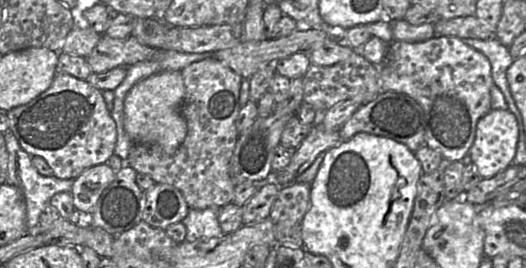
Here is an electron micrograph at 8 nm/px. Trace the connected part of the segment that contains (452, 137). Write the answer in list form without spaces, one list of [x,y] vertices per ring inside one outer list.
[[[435,36],[426,41],[418,42],[405,42],[405,41],[392,41],[389,44],[383,62],[378,65],[380,72],[381,92],[394,91],[406,94],[415,99],[422,107],[425,114],[425,143],[432,149],[439,151],[444,160],[447,162],[461,161],[465,155],[468,154],[470,147],[473,144],[476,134],[476,125],[478,120],[491,110],[491,95],[490,91],[495,85],[492,74],[491,64],[488,58],[477,51],[476,49],[467,45],[462,39],[455,36]]]

